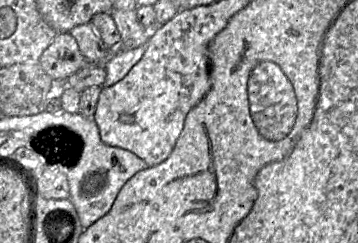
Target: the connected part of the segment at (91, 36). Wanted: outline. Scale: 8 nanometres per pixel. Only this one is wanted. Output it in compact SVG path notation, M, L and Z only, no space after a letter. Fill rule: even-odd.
M92 23L75 26L69 32L76 40L87 64L105 65L111 56L111 48L105 45Z

